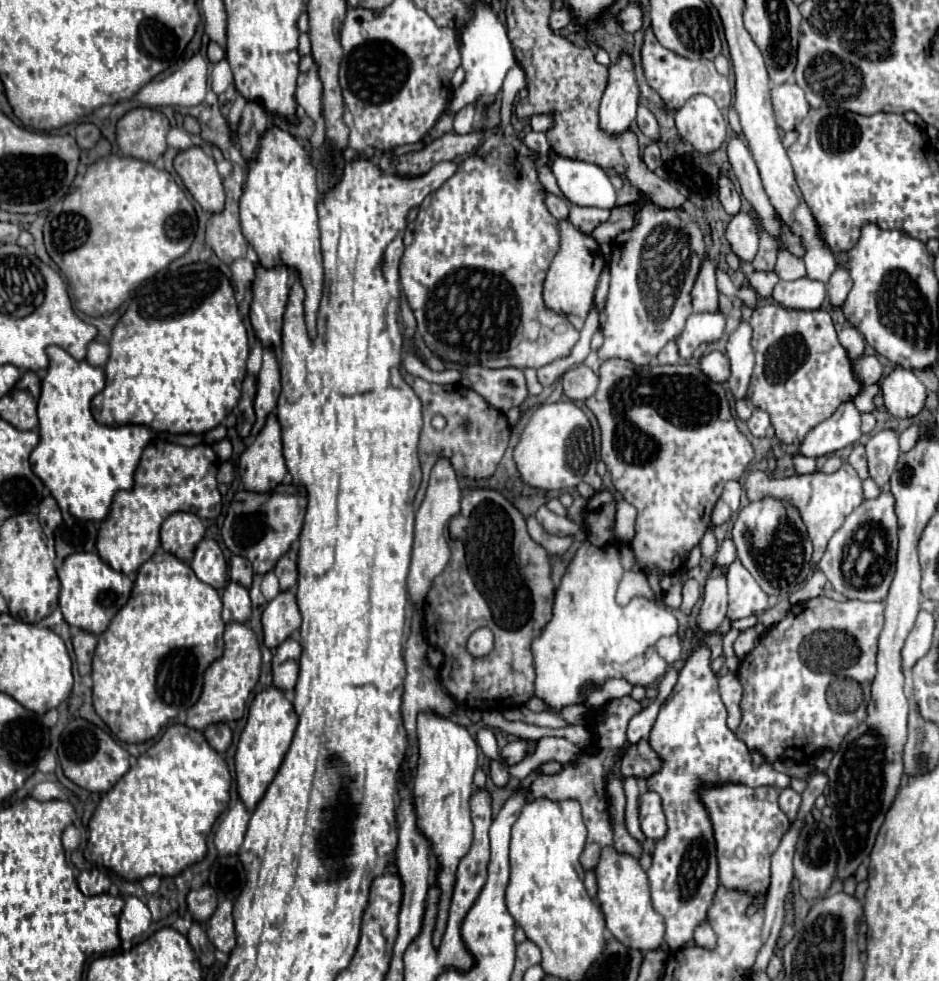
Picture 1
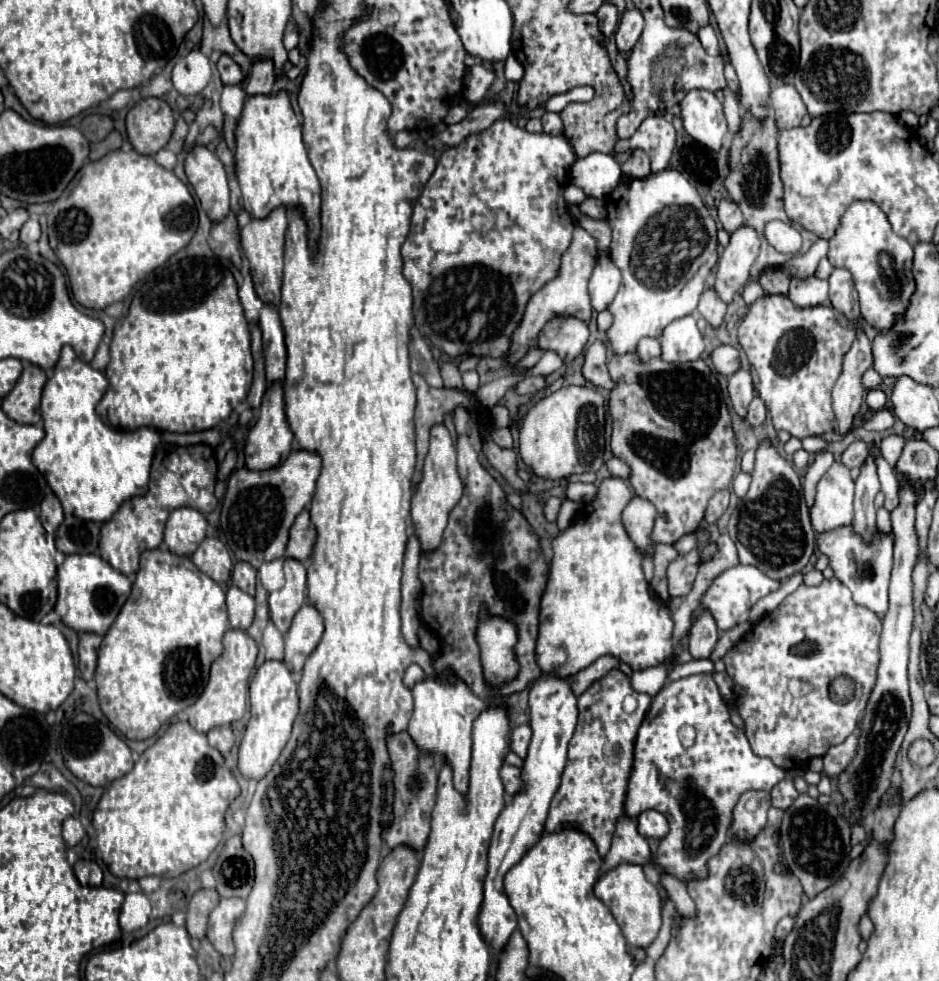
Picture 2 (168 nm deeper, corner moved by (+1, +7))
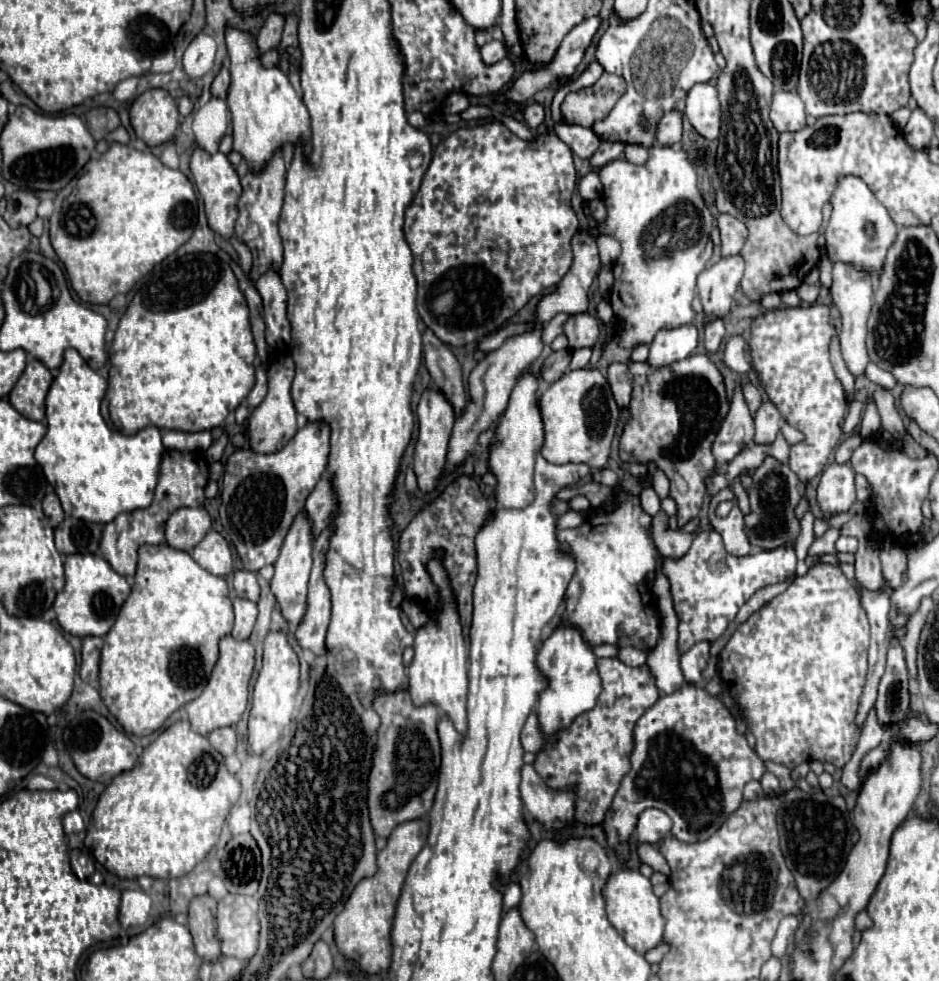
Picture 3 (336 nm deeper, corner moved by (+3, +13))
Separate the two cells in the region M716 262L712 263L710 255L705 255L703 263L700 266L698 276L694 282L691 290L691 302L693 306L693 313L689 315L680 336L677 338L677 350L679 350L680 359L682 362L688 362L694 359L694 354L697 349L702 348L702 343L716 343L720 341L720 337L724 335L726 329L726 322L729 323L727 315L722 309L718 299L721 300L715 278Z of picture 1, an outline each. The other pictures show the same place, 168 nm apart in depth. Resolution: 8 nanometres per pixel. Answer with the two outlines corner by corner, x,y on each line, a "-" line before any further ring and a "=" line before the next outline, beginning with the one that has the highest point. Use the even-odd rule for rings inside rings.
705,255
698,276
691,290
693,312
716,311
721,307
721,300
715,278
716,262
712,263
710,255
=
722,309
716,311
693,312
689,315
680,336
677,338
677,350
679,350
682,362
694,359
697,349
702,348
702,343
716,343
724,335
727,315

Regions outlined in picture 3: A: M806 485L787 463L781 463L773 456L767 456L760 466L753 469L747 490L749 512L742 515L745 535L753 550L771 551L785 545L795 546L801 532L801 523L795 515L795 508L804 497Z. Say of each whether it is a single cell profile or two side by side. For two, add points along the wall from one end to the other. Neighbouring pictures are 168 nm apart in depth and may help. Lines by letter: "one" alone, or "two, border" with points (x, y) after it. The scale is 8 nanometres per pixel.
A: one

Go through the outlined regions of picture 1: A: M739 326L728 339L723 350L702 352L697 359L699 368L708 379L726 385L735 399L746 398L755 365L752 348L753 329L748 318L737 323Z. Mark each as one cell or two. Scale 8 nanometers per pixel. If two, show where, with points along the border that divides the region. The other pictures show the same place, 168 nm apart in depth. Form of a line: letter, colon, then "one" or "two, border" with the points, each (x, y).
A: two, border (723, 349), (730, 366), (730, 374), (726, 379), (726, 384)

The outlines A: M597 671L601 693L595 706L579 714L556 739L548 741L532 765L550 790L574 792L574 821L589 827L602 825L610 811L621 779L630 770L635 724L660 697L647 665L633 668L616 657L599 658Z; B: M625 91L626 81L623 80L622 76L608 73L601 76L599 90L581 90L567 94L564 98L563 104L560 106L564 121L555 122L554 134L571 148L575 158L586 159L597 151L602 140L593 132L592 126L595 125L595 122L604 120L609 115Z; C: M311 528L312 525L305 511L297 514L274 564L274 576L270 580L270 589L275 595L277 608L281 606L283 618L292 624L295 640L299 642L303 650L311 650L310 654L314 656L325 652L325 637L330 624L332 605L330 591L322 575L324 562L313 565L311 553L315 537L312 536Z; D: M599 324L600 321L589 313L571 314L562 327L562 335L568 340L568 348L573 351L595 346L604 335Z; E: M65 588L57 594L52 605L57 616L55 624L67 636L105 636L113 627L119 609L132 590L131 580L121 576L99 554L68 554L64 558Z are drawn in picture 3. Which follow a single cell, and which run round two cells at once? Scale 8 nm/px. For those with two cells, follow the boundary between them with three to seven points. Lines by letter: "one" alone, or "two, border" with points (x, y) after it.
A: one
B: two, border (563, 121), (577, 124), (591, 129)
C: two, border (313, 565), (307, 581), (304, 614), (295, 628)
D: one
E: one

